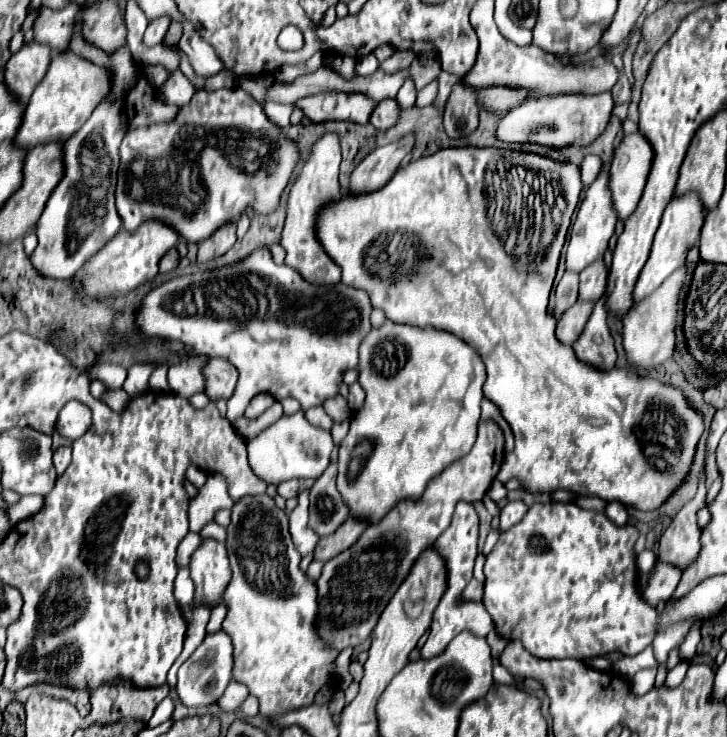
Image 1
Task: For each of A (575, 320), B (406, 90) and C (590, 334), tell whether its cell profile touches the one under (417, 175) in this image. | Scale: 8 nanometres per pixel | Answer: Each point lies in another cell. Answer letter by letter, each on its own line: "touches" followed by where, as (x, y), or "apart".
A: touches (557, 337)
B: apart
C: touches (589, 364)

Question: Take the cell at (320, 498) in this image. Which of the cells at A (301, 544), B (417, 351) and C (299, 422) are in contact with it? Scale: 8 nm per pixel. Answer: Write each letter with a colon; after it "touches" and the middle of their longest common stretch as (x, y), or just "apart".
A: touches (308, 516)
B: touches (339, 491)
C: touches (323, 472)

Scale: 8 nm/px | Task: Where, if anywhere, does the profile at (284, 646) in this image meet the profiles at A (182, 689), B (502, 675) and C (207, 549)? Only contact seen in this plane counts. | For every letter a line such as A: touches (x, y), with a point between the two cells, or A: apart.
A: touches (232, 651)
B: apart
C: touches (230, 571)

